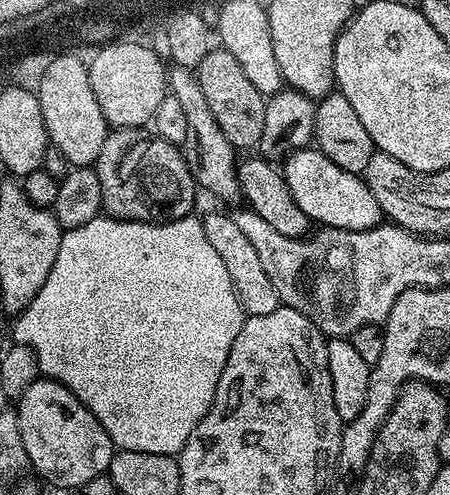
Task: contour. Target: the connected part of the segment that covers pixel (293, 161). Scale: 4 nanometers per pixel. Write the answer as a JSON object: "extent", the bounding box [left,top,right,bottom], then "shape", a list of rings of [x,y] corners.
{"extent":[281,146,384,230],"shape":[[[308,146],[286,157],[281,171],[293,194],[293,202],[305,210],[305,214],[316,225],[341,230],[369,230],[375,228],[384,219],[383,211],[377,206],[377,198],[369,190],[362,175],[341,170],[337,162],[325,158],[318,147]]]}

